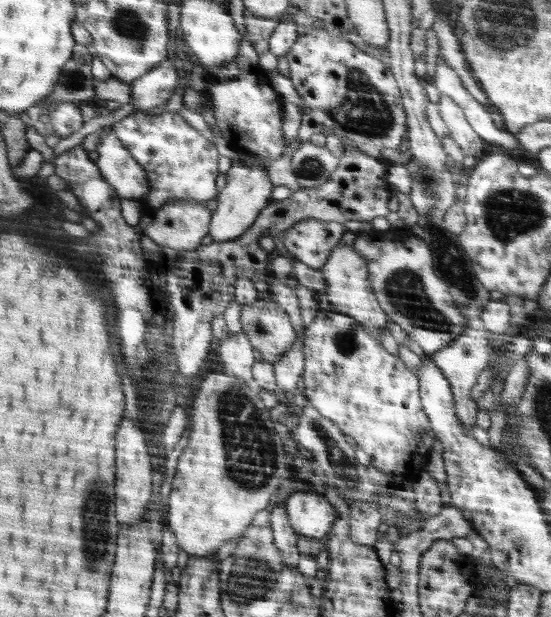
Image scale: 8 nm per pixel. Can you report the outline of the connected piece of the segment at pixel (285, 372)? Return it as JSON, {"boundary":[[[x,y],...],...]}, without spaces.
{"boundary":[[[300,336],[300,342],[293,343],[292,347],[288,348],[287,354],[284,354],[278,362],[273,363],[276,386],[282,392],[293,393],[296,390],[296,384],[298,384],[304,370],[304,359],[304,340]]]}

